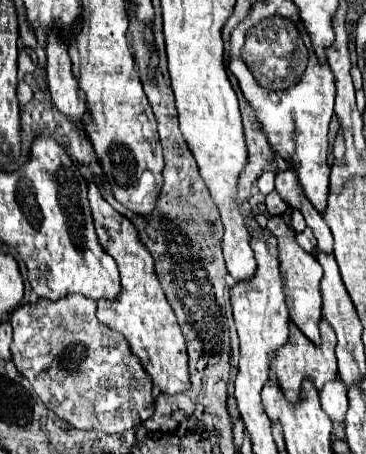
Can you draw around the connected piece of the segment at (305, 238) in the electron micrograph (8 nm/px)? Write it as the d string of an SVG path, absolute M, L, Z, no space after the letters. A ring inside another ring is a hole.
M310 228L298 232L298 234L296 234L296 240L298 240L300 248L304 248L308 254L314 252L314 248L316 248L316 238L312 236L312 230L310 230ZM298 236L300 236L300 240L298 240Z

